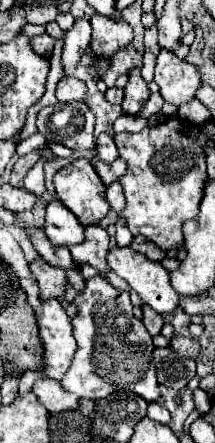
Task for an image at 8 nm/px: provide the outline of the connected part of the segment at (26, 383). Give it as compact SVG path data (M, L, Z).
M40 300L40 304L42 310L38 316L38 328L40 328L40 342L44 346L44 358L38 370L28 370L20 378L20 392L28 392L32 384L40 378L62 380L76 352L70 316L62 308L62 304L58 300Z

